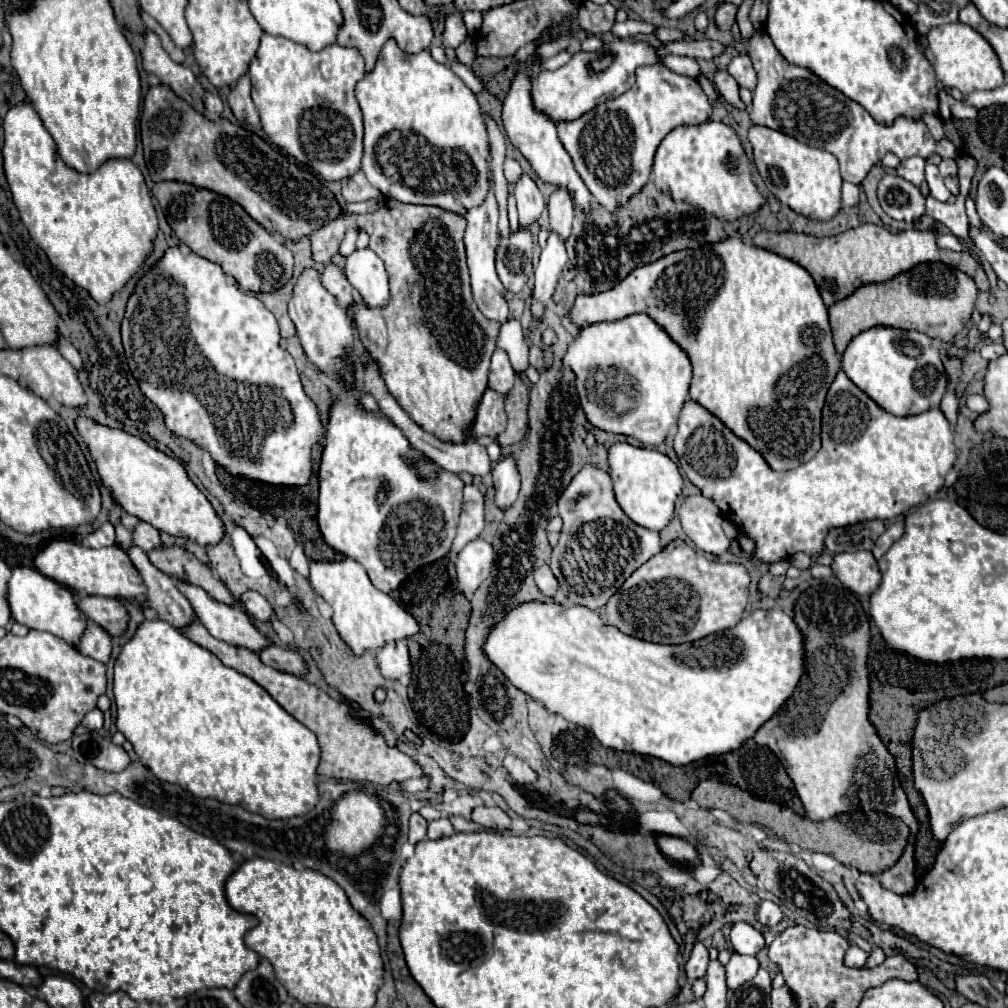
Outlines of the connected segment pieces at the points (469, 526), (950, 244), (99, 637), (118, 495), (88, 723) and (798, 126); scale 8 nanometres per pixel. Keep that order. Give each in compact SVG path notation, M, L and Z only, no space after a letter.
M469 484L463 490L461 520L459 520L459 528L457 528L457 536L453 540L453 546L449 550L449 558L459 554L465 544L479 538L479 534L483 532L483 526L485 526L485 520L483 520L483 494L477 490L475 484Z
M938 233L937 244L940 248L943 248L943 249L949 249L949 250L956 251L956 252L965 252L965 253L970 254L975 259L977 259L977 262L983 268L978 257L972 251L964 248L954 235L950 233L949 234Z
M89 620L85 632L79 638L79 644L75 648L83 656L91 656L91 658L95 658L99 662L107 662L109 656L111 656L111 638L103 628L99 628L99 624Z
M77 416L75 426L93 456L103 486L111 490L113 500L125 512L149 522L165 534L189 538L201 546L217 544L221 540L223 522L215 516L215 510L205 494L187 478L179 460L163 454L125 430L101 426L87 416Z
M99 708L87 712L87 716L83 716L81 720L81 726L85 726L87 730L99 730L103 726L103 714Z
M757 30L749 40L749 58L759 78L749 110L751 122L793 136L795 140L811 148L831 152L839 160L841 178L845 182L859 186L867 172L875 164L879 164L887 152L893 152L899 160L911 156L927 158L933 152L941 154L943 158L957 156L957 148L947 138L935 142L923 122L915 122L911 118L897 118L893 126L875 122L861 104L849 100L839 90L825 84L811 70L785 62L785 58L777 52L771 38L763 30Z

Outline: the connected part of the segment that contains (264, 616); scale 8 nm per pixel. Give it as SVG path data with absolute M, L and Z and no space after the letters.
M247 590L247 592L241 596L241 604L245 606L245 610L247 610L255 620L269 622L271 616L273 616L273 608L271 608L271 604L267 602L267 598L261 596L261 594L255 592L255 590Z

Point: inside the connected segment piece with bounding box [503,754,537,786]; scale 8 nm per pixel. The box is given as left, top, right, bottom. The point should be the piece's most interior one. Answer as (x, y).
(520, 772)

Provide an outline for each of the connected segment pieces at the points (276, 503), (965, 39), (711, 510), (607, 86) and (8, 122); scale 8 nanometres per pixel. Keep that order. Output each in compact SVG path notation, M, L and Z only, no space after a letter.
M217 466L217 478L219 482L231 490L239 500L243 500L245 504L257 508L261 514L271 514L275 518L285 518L289 528L295 532L295 536L299 538L299 542L303 544L305 556L309 560L343 560L345 556L335 552L333 548L329 548L319 532L317 526L317 494L319 494L319 486L317 486L317 474L313 474L311 482L307 486L301 488L287 488L287 486L269 486L263 482L249 482L249 480L241 480L241 478L233 478L229 476L223 468Z
M963 22L943 24L933 28L927 38L929 38L929 48L933 50L935 56L933 62L935 74L947 90L957 88L961 90L961 94L969 94L975 90L995 90L1003 84L1003 70L999 66L997 54L993 52L989 42L971 26Z
M689 496L683 500L677 510L683 532L697 550L709 552L713 556L721 556L729 550L729 538L721 528L721 512L719 508L705 496Z
M615 38L605 42L603 50L599 52L577 52L565 66L551 72L539 72L537 80L533 82L533 104L555 122L575 120L601 102L613 100L615 96L627 92L635 84L635 68L655 64L659 60L661 56L657 54L657 48L649 42Z
M23 102L23 104L17 104L13 106L5 120L3 120L3 170L7 172L7 184L9 184L9 190L13 194L13 202L19 210L19 216L21 216L21 222L27 226L29 230L29 236L33 238L33 242L47 254L49 262L59 270L63 272L75 286L87 290L91 294L91 298L97 302L97 304L107 304L111 300L113 294L117 294L137 272L139 268L143 266L143 262L147 260L147 256L153 252L153 240L157 236L157 214L155 214L155 208L153 208L153 202L151 202L151 196L149 196L149 190L147 190L147 184L145 184L145 178L143 174L139 172L139 168L131 162L131 160L107 160L99 172L93 172L93 174L79 174L71 168L63 168L65 172L59 170L59 166L63 164L63 160L57 156L57 148L55 148L55 142L51 138L51 134L43 128L43 122L39 120L37 112L31 108L29 102Z

